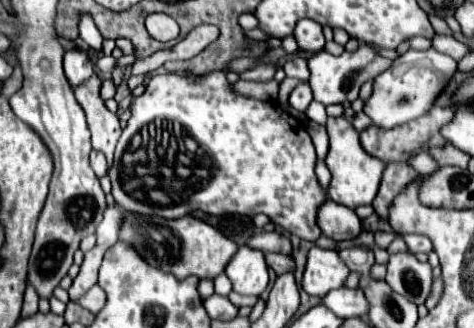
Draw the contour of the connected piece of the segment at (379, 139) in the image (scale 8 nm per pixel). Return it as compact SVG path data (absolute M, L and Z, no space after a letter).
M430 108L430 112L426 112L424 116L410 120L402 126L390 128L390 130L372 124L360 132L360 144L368 154L372 154L374 158L380 158L382 162L404 162L410 154L414 154L418 150L428 150L430 146L444 144L444 138L440 136L438 130L440 130L440 126L444 126L446 122L452 120L452 114L454 114L452 108Z

